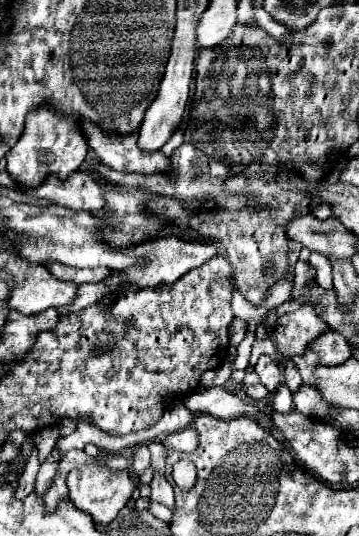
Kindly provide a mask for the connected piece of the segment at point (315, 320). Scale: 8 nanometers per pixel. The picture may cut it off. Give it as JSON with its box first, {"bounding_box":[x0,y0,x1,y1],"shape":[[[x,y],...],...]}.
{"bounding_box":[272,305,328,357],"shape":[[[302,305],[300,309],[276,319],[272,341],[282,357],[294,357],[300,355],[300,351],[320,335],[320,331],[328,331],[328,325],[310,305]]]}

